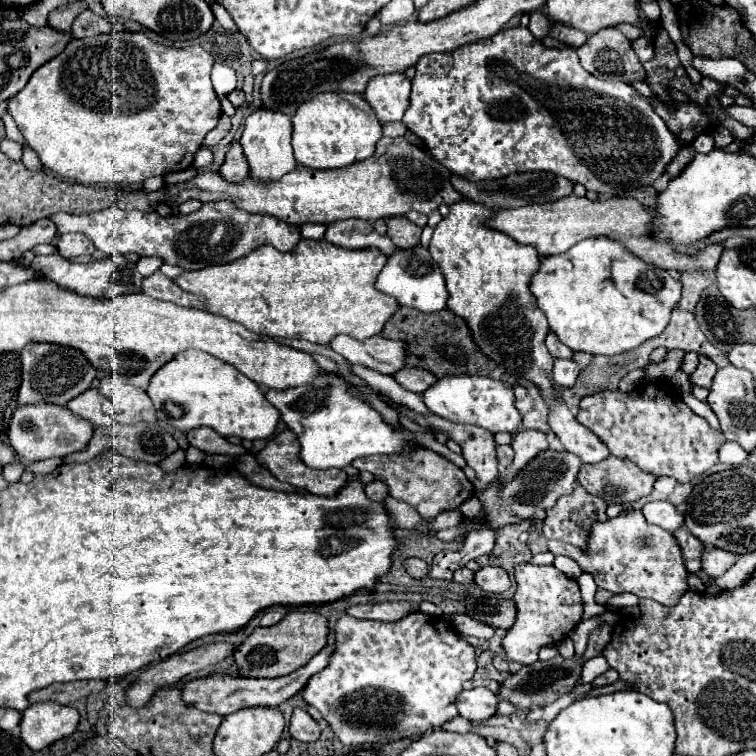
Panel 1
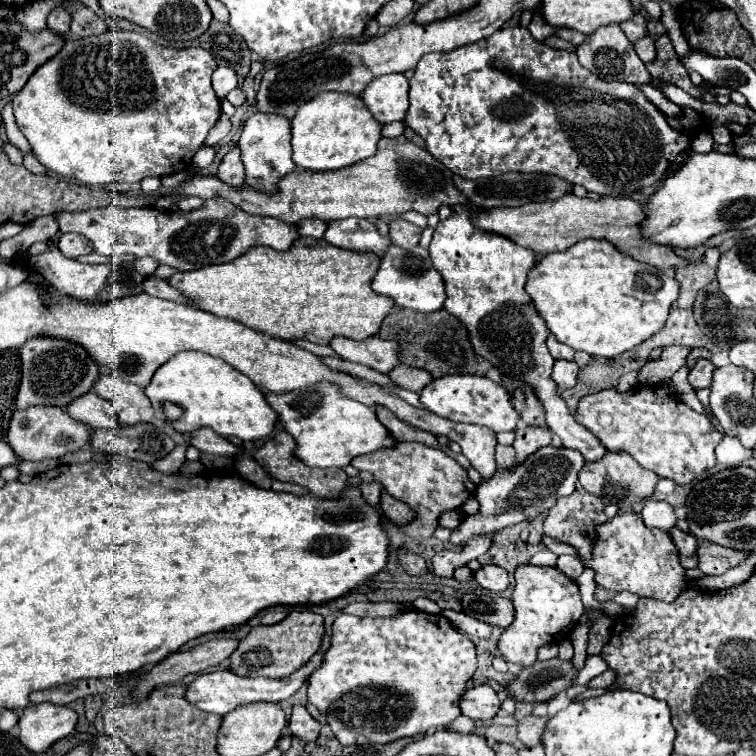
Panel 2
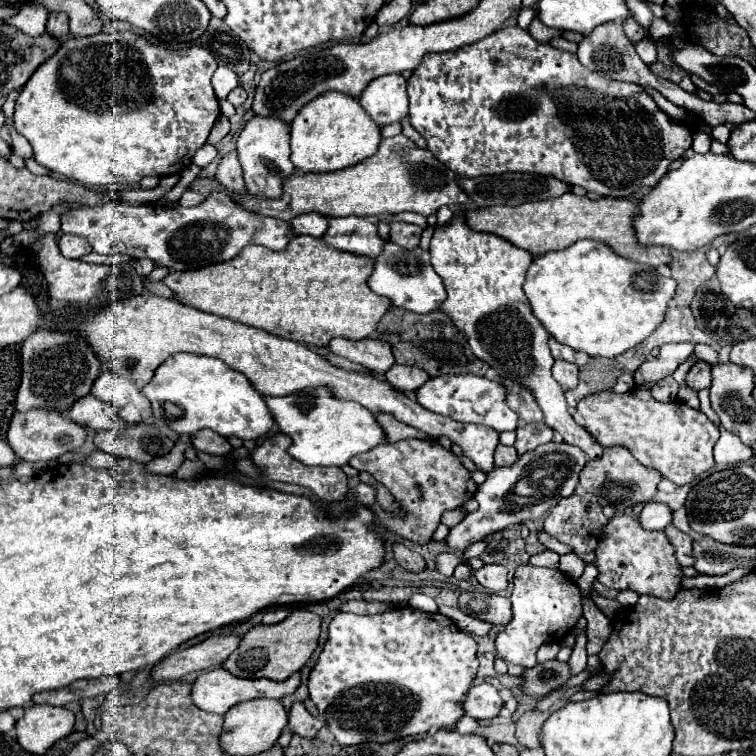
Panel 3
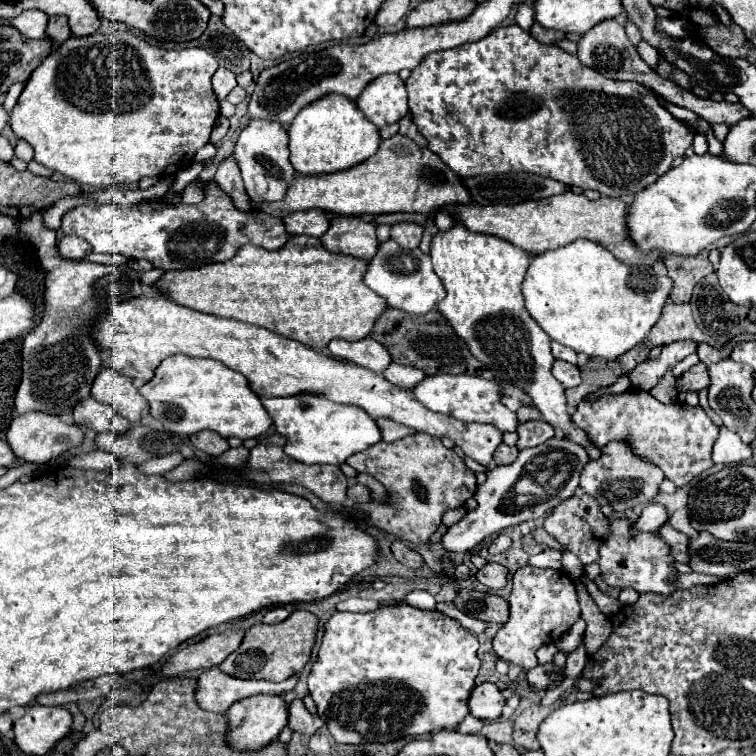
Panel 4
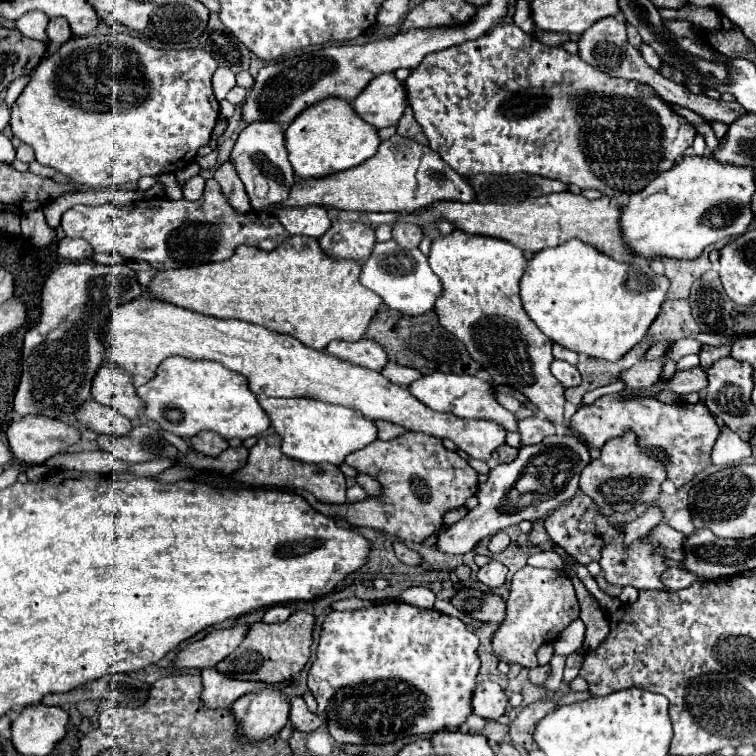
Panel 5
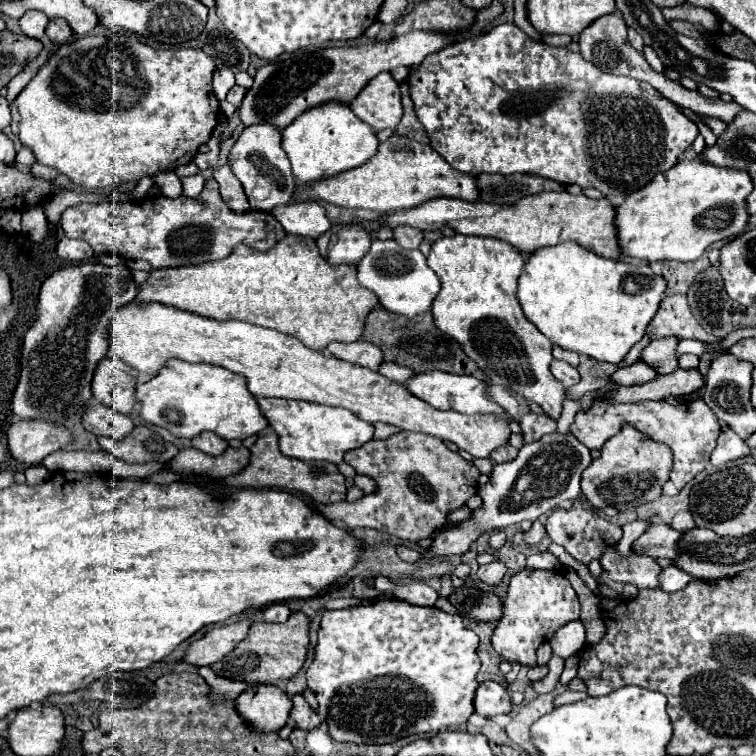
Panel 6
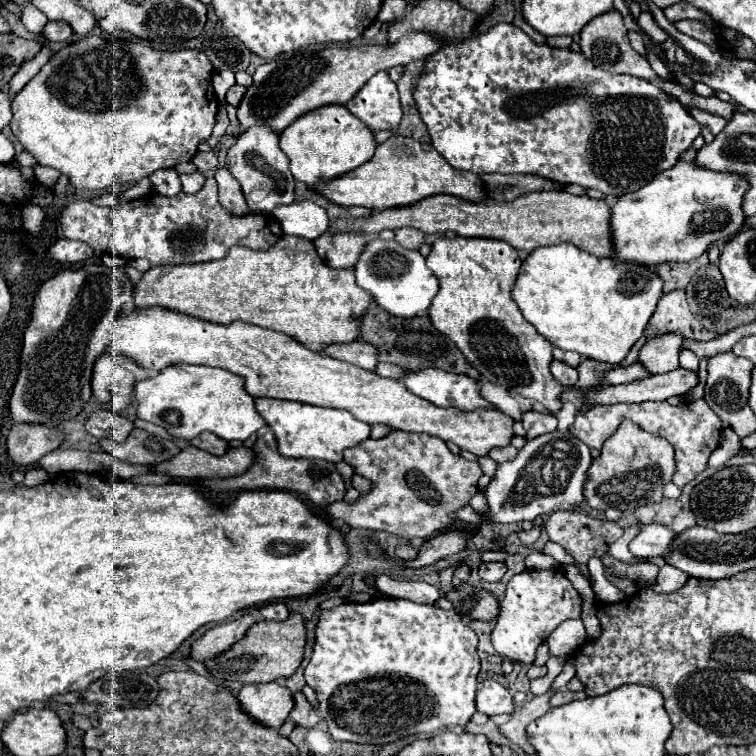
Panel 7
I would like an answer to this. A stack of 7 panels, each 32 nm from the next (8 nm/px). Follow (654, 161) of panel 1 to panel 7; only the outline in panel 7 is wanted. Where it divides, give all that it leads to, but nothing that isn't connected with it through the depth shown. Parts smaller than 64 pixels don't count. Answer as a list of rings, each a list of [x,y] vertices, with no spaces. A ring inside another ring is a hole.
[[[496,24],[484,34],[476,34],[474,38],[444,46],[436,54],[432,54],[426,60],[424,66],[424,76],[420,78],[414,98],[418,104],[418,112],[428,126],[428,132],[432,136],[432,146],[452,164],[454,168],[460,170],[470,170],[476,174],[534,174],[542,176],[548,180],[554,180],[558,184],[580,184],[584,188],[596,188],[606,196],[622,196],[628,192],[634,192],[636,188],[642,188],[648,184],[654,176],[660,172],[672,168],[680,154],[686,152],[692,146],[694,140],[694,118],[692,114],[670,94],[666,94],[662,88],[654,86],[648,80],[630,76],[630,74],[612,74],[608,70],[602,70],[600,66],[592,64],[582,52],[572,52],[572,50],[562,50],[562,48],[552,48],[548,44],[540,46],[536,44],[528,34],[524,34],[516,24]]]

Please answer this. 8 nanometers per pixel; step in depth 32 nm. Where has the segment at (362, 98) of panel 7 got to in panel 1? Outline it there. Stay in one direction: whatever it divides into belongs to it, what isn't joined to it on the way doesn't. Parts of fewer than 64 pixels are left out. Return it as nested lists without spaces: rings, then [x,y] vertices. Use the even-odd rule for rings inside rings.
[[[400,72],[376,76],[368,82],[368,88],[364,90],[362,96],[382,124],[402,120],[408,108],[410,82],[406,74]]]

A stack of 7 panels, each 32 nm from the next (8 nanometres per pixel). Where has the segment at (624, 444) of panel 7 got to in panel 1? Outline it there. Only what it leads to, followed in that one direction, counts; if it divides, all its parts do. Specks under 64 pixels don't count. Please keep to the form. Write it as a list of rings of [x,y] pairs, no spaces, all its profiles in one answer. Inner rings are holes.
[[[608,456],[598,464],[582,464],[578,472],[578,482],[584,486],[586,492],[600,496],[606,504],[620,504],[620,506],[630,506],[634,500],[644,498],[652,492],[652,486],[656,482],[656,476],[650,472],[640,470],[634,462],[618,456]]]

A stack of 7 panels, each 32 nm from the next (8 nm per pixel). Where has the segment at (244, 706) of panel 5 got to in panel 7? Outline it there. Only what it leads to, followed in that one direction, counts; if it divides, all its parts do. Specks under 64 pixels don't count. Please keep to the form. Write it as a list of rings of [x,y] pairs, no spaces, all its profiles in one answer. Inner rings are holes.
[[[278,682],[242,686],[238,700],[250,716],[256,716],[256,720],[272,728],[278,728],[294,708],[292,692]]]

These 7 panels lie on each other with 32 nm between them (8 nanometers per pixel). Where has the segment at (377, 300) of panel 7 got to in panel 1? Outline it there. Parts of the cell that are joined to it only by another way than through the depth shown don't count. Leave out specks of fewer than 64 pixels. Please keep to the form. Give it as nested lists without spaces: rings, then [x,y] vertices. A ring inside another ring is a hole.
[[[416,246],[412,250],[396,250],[388,256],[384,268],[380,270],[376,284],[376,290],[394,296],[398,300],[400,306],[406,308],[414,308],[420,312],[436,312],[436,310],[444,310],[446,308],[446,300],[448,300],[448,290],[444,284],[444,276],[440,272],[440,268],[436,266],[436,262],[430,260],[430,252],[422,246]]]

